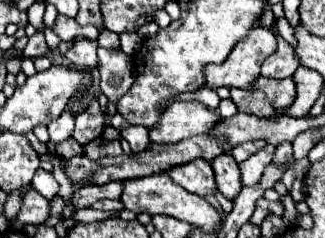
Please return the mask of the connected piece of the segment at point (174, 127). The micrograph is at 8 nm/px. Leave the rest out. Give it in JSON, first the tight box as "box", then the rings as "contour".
{"box":[149,101,221,143],"contour":[[[175,101],[161,113],[159,123],[149,129],[149,139],[153,143],[177,143],[207,133],[219,119],[221,115],[217,111],[201,107],[201,103]]]}

